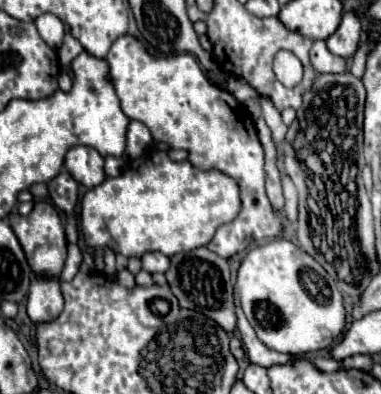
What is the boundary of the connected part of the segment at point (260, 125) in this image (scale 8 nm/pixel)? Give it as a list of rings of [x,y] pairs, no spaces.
[[[256,122],[258,138],[266,150],[266,162],[264,162],[264,172],[266,172],[266,194],[270,198],[272,208],[280,214],[284,208],[284,196],[282,196],[282,176],[276,168],[276,146],[270,138],[270,130],[266,122]]]

